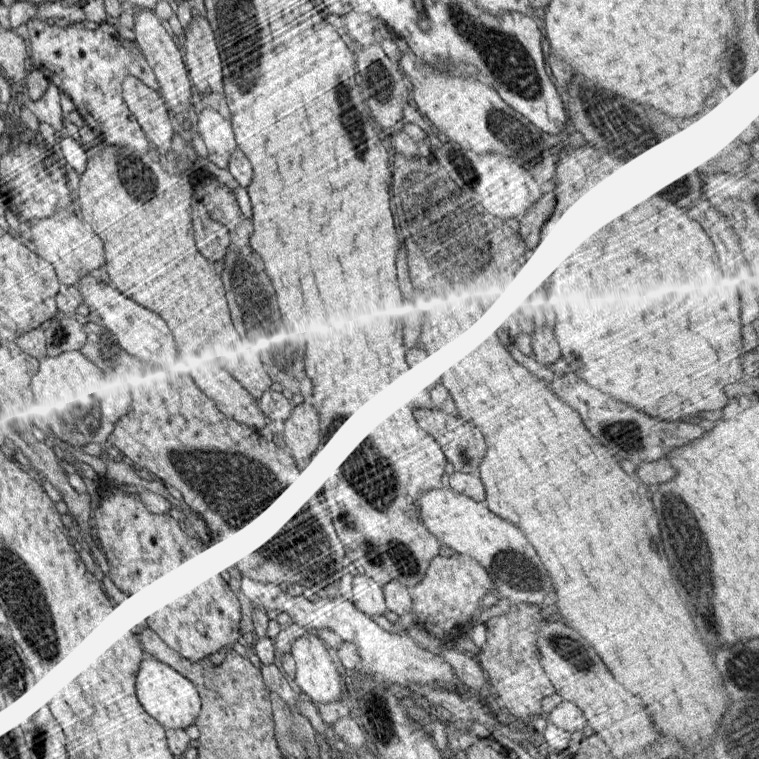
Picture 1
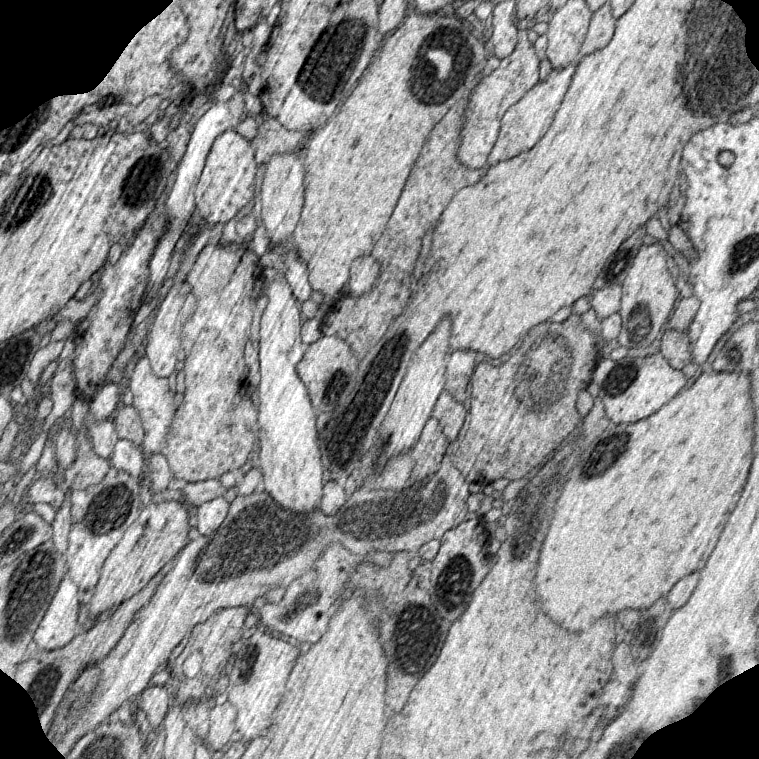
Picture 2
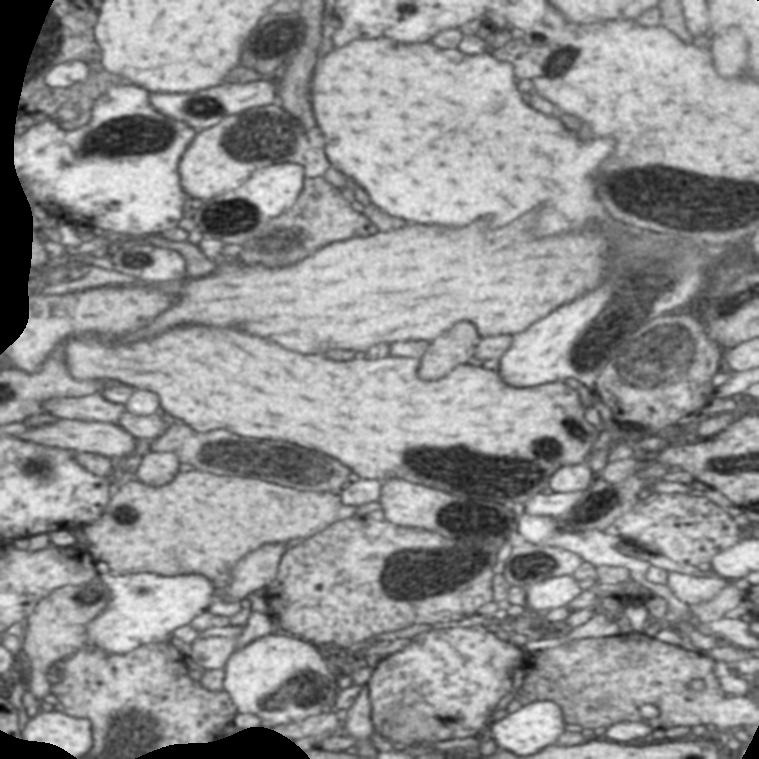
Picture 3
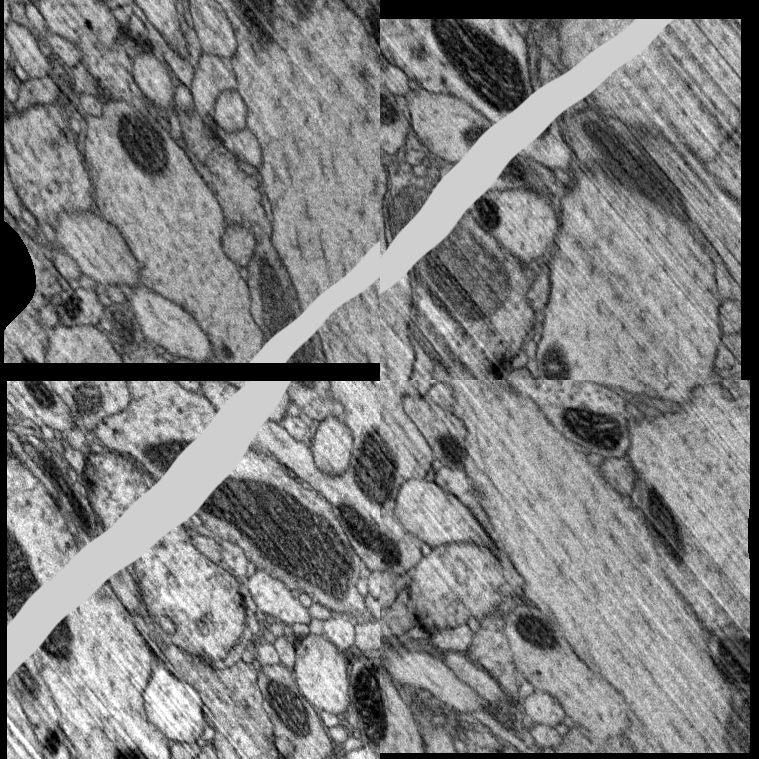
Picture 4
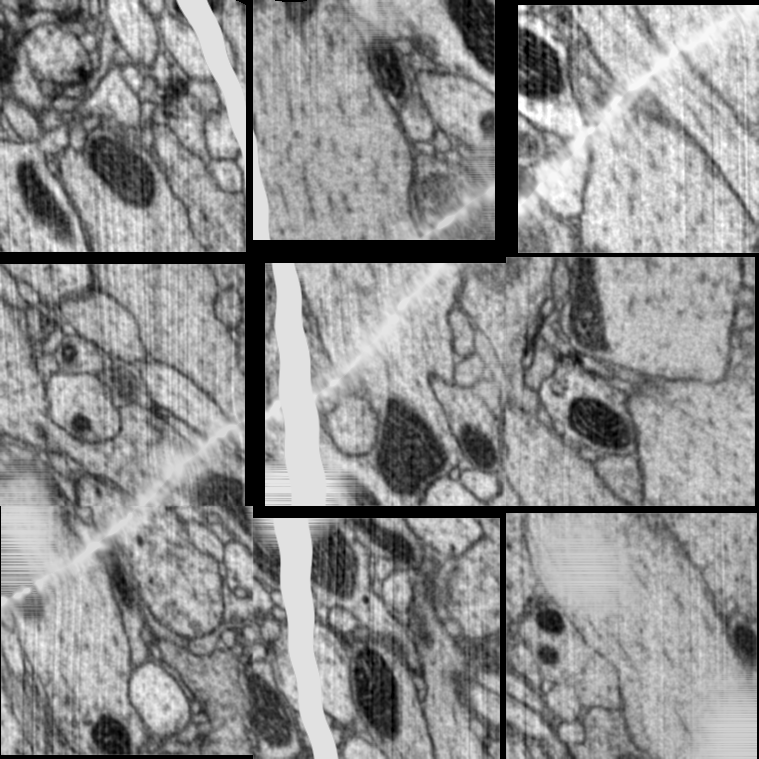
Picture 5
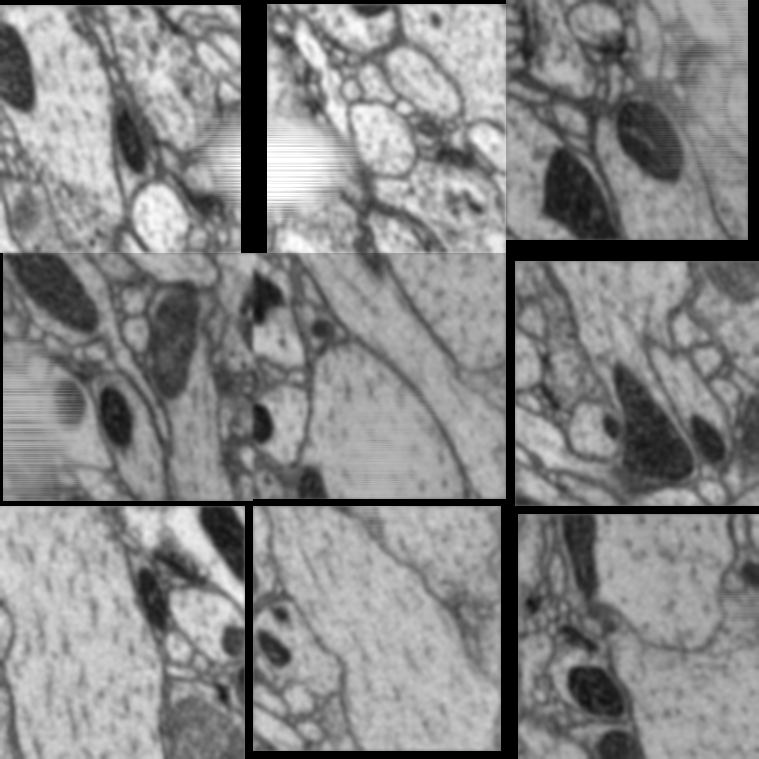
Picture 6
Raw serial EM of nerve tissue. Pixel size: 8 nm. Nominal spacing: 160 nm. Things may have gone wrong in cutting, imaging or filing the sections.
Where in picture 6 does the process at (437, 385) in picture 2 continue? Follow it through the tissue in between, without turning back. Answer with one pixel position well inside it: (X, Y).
(704, 416)

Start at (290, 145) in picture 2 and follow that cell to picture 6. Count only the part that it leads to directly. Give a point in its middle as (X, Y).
(375, 86)

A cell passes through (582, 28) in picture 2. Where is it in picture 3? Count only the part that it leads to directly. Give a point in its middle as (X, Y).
(96, 408)

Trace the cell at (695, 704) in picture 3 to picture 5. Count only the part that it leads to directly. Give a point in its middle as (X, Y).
(214, 679)

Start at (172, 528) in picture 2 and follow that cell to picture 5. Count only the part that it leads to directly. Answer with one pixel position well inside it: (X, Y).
(384, 690)

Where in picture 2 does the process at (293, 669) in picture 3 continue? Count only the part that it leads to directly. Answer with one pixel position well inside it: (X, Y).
(229, 183)

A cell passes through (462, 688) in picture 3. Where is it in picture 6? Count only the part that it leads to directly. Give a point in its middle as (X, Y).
(176, 97)

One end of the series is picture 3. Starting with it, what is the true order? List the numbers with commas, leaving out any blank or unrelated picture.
3, 1, 4, 5, 6, 2

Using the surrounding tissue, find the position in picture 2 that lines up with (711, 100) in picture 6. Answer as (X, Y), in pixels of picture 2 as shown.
(500, 93)

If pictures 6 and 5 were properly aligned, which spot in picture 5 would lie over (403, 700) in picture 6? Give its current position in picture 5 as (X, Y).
(678, 707)

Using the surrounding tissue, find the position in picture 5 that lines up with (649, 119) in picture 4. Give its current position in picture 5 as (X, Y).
(690, 85)

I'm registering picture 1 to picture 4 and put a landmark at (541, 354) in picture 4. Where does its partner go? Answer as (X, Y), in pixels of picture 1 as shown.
(563, 331)

